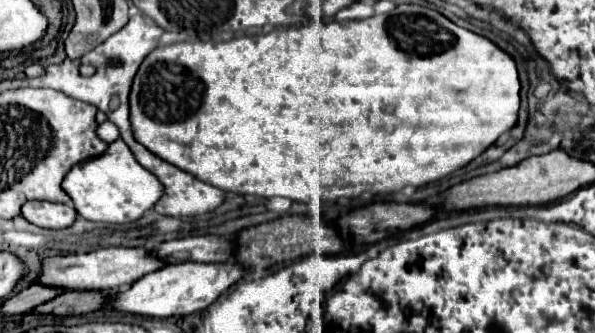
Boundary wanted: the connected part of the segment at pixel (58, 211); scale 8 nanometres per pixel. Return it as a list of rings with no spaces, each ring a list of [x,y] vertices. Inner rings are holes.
[[[27,202],[21,210],[23,218],[29,220],[35,226],[41,228],[51,228],[51,230],[61,230],[73,226],[77,220],[77,212],[73,206],[67,204],[53,204],[53,202]]]

